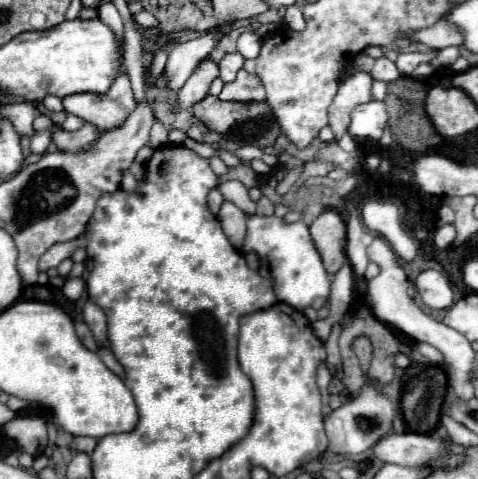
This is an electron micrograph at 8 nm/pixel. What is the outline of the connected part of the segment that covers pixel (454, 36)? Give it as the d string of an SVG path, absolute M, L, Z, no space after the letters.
M444 19L440 23L434 23L428 29L418 29L416 33L408 33L408 35L400 35L400 37L424 43L434 51L450 47L450 45L462 45L462 35L456 31L456 27L452 27Z

